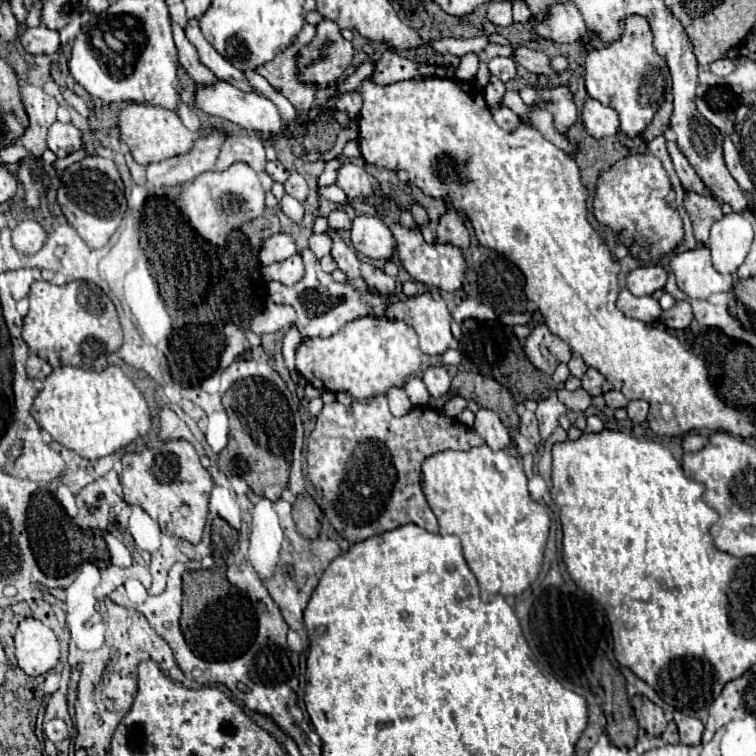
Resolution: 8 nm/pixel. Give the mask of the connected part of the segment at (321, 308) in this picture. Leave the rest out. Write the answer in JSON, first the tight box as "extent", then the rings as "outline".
{"extent":[266,248,367,338],"outline":[[[309,248],[301,250],[301,258],[305,262],[305,276],[297,284],[285,286],[285,284],[277,284],[277,282],[268,282],[266,287],[267,302],[287,303],[295,308],[295,312],[297,312],[295,326],[299,328],[301,336],[327,338],[335,330],[339,330],[343,324],[347,324],[355,318],[367,316],[367,304],[363,304],[363,298],[359,296],[359,292],[355,292],[355,288],[351,288],[351,284],[335,282],[329,274],[325,274],[321,270],[319,260],[315,258],[315,254]]]}

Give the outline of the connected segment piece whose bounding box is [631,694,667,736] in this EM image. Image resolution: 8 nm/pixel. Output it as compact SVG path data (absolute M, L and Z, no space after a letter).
M637 694L631 700L633 708L635 708L635 716L639 720L639 726L643 726L651 736L659 736L667 727L667 720L663 710L653 704L651 700L647 700L645 696Z

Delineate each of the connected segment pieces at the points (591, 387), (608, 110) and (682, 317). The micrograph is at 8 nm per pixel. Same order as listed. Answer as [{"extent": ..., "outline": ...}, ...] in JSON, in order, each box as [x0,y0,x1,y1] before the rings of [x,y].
[{"extent":[581,368,605,397],"outline":[[[589,368],[589,370],[585,372],[585,376],[581,378],[581,382],[583,382],[583,390],[588,392],[591,397],[595,397],[595,392],[603,392],[603,390],[601,390],[603,380],[605,380],[605,376],[603,376],[599,370]]]},{"extent":[583,98,619,138],"outline":[[[593,98],[585,100],[583,124],[593,138],[615,136],[619,132],[619,116],[611,106],[605,106]]]},{"extent":[661,300,693,328],"outline":[[[679,300],[675,302],[675,306],[671,310],[665,310],[661,314],[661,320],[667,328],[687,328],[693,320],[693,312],[691,312],[691,304],[687,300]]]}]

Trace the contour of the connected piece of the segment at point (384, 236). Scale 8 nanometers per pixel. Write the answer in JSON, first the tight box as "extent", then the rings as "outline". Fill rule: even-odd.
{"extent":[351,216,393,260],"outline":[[[357,216],[351,226],[351,242],[355,250],[367,258],[389,260],[393,254],[391,230],[377,216]]]}

